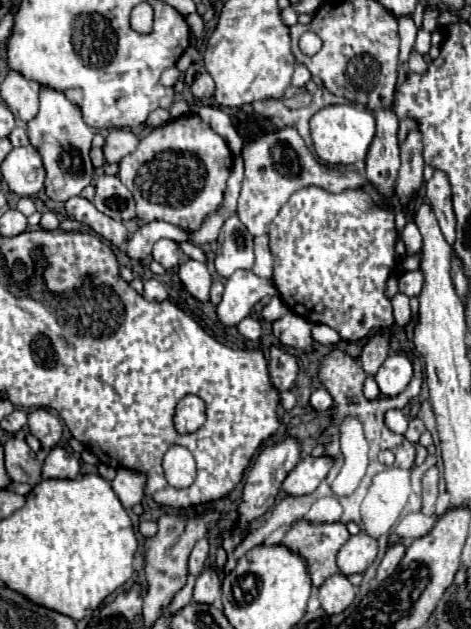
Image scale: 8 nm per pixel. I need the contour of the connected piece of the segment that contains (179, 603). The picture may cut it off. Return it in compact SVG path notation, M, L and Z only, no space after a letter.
M189 576L187 578L187 584L183 586L183 590L179 590L171 602L171 608L173 612L177 612L177 608L183 608L185 604L189 604L189 600L193 600L193 584L195 584L195 578Z

